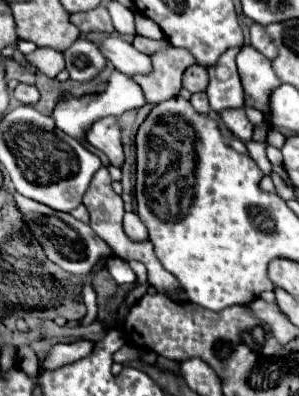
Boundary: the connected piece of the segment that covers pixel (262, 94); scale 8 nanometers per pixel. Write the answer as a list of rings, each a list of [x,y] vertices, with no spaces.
[[[243,46],[237,54],[237,68],[245,92],[245,108],[257,108],[269,114],[269,96],[273,88],[281,86],[281,80],[273,72],[271,60],[257,52],[253,46]]]

